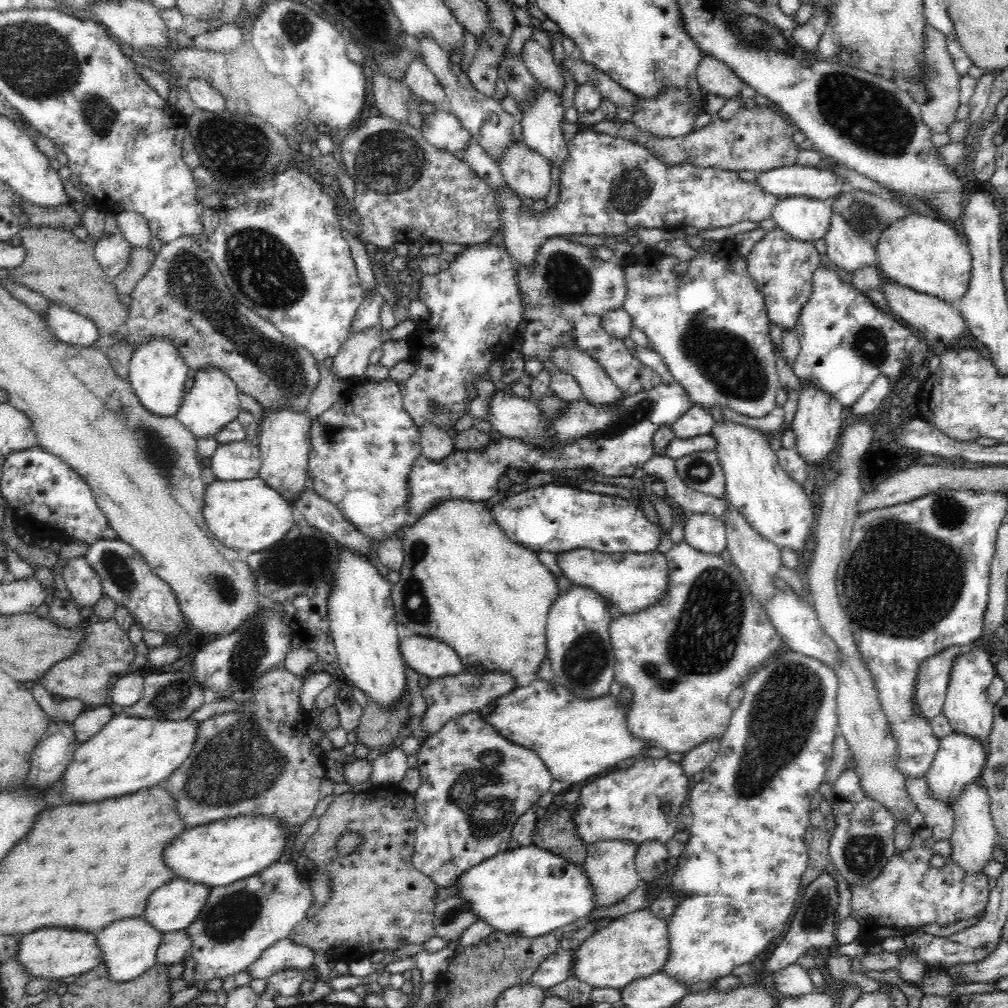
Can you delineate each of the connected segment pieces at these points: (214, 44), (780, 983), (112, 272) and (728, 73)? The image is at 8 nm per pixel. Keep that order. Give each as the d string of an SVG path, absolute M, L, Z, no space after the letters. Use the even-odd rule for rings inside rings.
M232 21L222 28L218 28L216 32L210 32L208 36L206 34L196 36L193 38L193 46L197 49L212 50L228 56L230 52L238 51L242 40L246 40L246 36L242 36L240 24Z
M796 963L776 972L773 981L774 992L778 992L783 997L803 996L815 990L807 971Z
M120 232L101 238L93 246L93 252L96 261L110 278L118 276L132 260L130 243Z
M704 54L697 66L697 81L706 94L734 98L745 87L743 80L723 61L716 60L711 54Z

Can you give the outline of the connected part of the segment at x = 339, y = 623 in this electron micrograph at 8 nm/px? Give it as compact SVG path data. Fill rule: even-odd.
M338 548L337 567L334 569L332 593L329 594L328 610L337 662L341 678L359 688L366 698L381 706L392 705L406 688L406 667L399 651L396 619L391 600L391 583L378 573L367 557L352 552L351 549Z

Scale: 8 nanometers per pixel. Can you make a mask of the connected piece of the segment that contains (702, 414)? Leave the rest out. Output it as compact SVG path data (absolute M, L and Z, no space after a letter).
M692 405L671 426L676 438L686 440L700 435L710 435L715 424L712 415L700 405Z

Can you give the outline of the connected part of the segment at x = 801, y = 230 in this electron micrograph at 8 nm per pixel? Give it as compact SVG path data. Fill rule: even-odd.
M793 196L779 199L771 212L771 218L776 227L786 231L792 238L813 243L825 238L831 224L832 213L828 201L816 200L807 196Z

